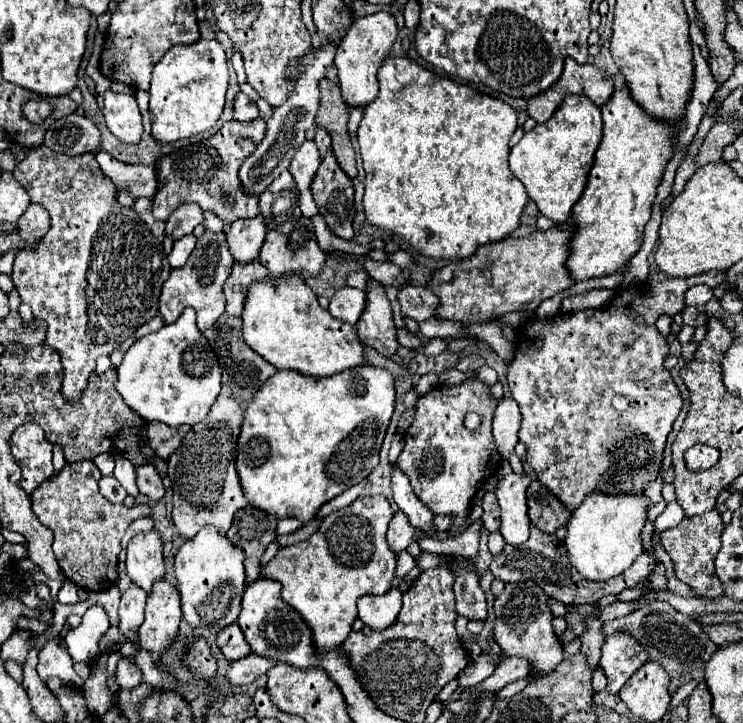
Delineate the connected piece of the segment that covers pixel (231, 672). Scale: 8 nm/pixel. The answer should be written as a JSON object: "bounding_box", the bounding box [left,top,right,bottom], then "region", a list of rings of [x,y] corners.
{"bounding_box":[228,654,274,686],"region":[[[248,654],[242,660],[232,662],[232,666],[228,668],[228,682],[232,686],[242,686],[242,684],[250,684],[254,682],[260,674],[266,674],[274,664],[274,658],[262,658],[258,654]]]}

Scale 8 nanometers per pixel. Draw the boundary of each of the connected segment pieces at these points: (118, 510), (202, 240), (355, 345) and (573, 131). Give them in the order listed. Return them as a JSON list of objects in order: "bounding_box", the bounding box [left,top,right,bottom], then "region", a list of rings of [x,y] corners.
[{"bounding_box":[30,460,150,592],"region":[[[82,460],[66,464],[30,496],[36,518],[54,534],[52,548],[64,576],[90,592],[106,590],[116,582],[116,564],[124,532],[132,520],[150,516],[150,508],[144,504],[126,508],[124,504],[108,502],[98,490],[98,480],[100,472],[92,460]]]},{"bounding_box":[160,230,234,332],"region":[[[204,230],[204,234],[198,238],[194,252],[190,254],[188,262],[182,268],[174,268],[170,278],[164,282],[162,286],[162,294],[160,294],[160,314],[164,318],[166,324],[174,322],[182,310],[186,306],[192,306],[196,310],[196,326],[200,332],[204,332],[206,328],[210,328],[218,316],[224,312],[224,292],[222,286],[226,282],[226,278],[230,276],[230,266],[234,264],[232,254],[228,252],[228,244],[226,244],[226,232],[210,232]]]},{"bounding_box":[242,274,362,376],"region":[[[282,274],[282,278],[262,278],[250,284],[242,310],[242,336],[246,344],[276,368],[298,370],[306,376],[332,376],[346,368],[362,364],[362,344],[356,328],[334,320],[320,308],[318,296],[306,286],[300,274]]]},{"bounding_box":[510,96,602,224],"region":[[[566,96],[562,106],[548,122],[536,124],[510,150],[510,170],[524,184],[528,196],[536,202],[540,214],[556,224],[566,222],[572,206],[584,192],[588,172],[594,164],[594,152],[602,138],[600,108],[586,96]]]}]

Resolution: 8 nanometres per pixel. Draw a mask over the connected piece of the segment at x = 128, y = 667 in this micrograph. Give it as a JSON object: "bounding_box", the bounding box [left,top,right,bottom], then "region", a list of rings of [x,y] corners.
{"bounding_box":[116,658,142,690],"region":[[[120,658],[116,668],[116,682],[128,690],[136,688],[142,682],[142,672],[130,658]]]}

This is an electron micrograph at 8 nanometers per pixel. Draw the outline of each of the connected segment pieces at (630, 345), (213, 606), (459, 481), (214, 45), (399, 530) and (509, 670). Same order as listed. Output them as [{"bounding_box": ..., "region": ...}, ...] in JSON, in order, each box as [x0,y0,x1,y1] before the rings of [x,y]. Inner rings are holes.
[{"bounding_box":[508,272,726,510],"region":[[[726,272],[722,274],[698,274],[694,278],[666,278],[666,280],[648,280],[644,284],[630,284],[626,288],[616,288],[612,298],[608,300],[606,306],[598,308],[598,310],[586,310],[586,312],[560,312],[556,316],[538,320],[538,318],[528,318],[524,324],[520,324],[516,328],[516,342],[514,342],[514,358],[508,364],[508,386],[512,392],[512,398],[518,402],[520,406],[520,414],[522,414],[522,422],[520,422],[520,440],[526,444],[526,462],[530,464],[530,468],[536,472],[538,480],[544,482],[544,486],[548,490],[552,490],[552,494],[564,502],[570,510],[578,508],[582,498],[592,492],[592,490],[602,490],[606,494],[638,494],[644,490],[644,484],[650,482],[660,466],[662,466],[662,452],[664,452],[664,444],[666,438],[672,430],[674,420],[678,418],[678,412],[682,408],[682,398],[678,388],[674,386],[674,380],[670,376],[670,372],[664,370],[664,358],[668,356],[668,342],[666,338],[656,330],[654,322],[658,320],[660,314],[668,314],[668,316],[676,316],[686,308],[684,302],[684,294],[688,288],[696,286],[696,284],[706,284],[710,288],[716,288],[718,284],[722,284],[726,280]]]},{"bounding_box":[176,526,246,632],"region":[[[204,526],[194,538],[184,542],[176,554],[176,580],[182,596],[182,612],[190,626],[210,628],[214,632],[238,620],[240,600],[246,590],[244,582],[244,554],[234,546],[226,534],[214,526]]]},{"bounding_box":[396,378,500,536],"region":[[[470,378],[458,386],[438,386],[424,394],[416,402],[416,420],[404,436],[404,450],[400,452],[396,466],[410,478],[416,496],[434,514],[456,516],[452,532],[458,536],[464,530],[466,516],[470,514],[470,500],[500,466],[500,454],[492,436],[492,418],[496,400],[490,396],[490,386],[478,378]],[[476,412],[482,422],[476,430],[464,426],[464,416]]]},{"bounding_box":[150,40,228,144],"region":[[[198,40],[192,46],[174,46],[168,50],[152,72],[150,136],[156,142],[170,144],[210,130],[224,110],[228,80],[226,52],[216,40]]]},{"bounding_box":[386,510,418,554],"region":[[[398,510],[390,522],[386,538],[388,538],[390,548],[398,554],[398,552],[406,550],[412,542],[418,540],[418,530],[414,530],[414,526],[410,526],[410,520],[406,518],[406,514],[402,514]]]},{"bounding_box":[472,658,530,694],"region":[[[506,658],[506,660],[502,660],[502,664],[496,668],[496,672],[490,678],[480,682],[472,690],[478,694],[480,692],[498,692],[506,684],[526,678],[528,674],[530,674],[530,662],[526,662],[526,658]]]}]

